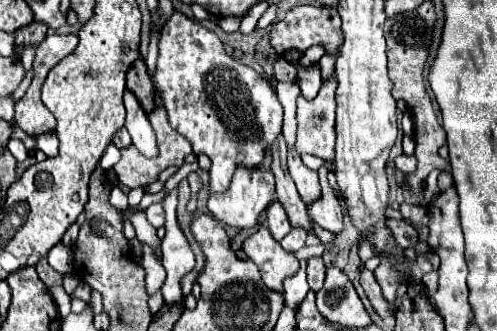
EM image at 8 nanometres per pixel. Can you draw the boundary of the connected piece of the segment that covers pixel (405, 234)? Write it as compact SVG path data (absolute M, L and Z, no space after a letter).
M390 219L388 221L388 227L390 231L394 233L394 239L398 241L398 245L402 249L408 249L410 245L414 245L418 241L418 233L406 223L406 221L396 221L396 219Z

